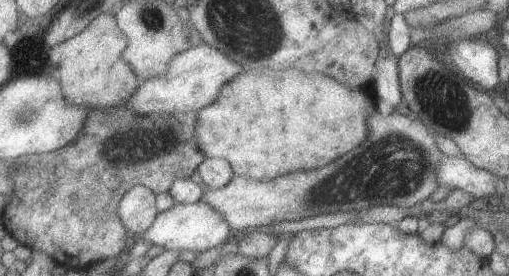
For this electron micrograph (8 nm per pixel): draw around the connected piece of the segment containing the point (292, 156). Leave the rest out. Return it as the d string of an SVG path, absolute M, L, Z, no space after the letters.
M251 70L251 72L241 72L241 76L237 80L233 80L233 84L225 84L225 92L221 92L221 100L217 100L217 104L209 104L209 108L201 110L201 128L197 128L196 136L199 140L199 148L201 148L201 152L205 153L206 158L219 156L228 160L235 170L235 176L257 180L272 179L288 172L321 168L348 153L353 146L357 146L363 139L366 139L369 132L366 122L368 116L375 110L375 106L376 99L371 99L364 89L350 89L329 76L323 76L323 74L305 74L305 72L297 72L297 70L285 70L285 72Z

